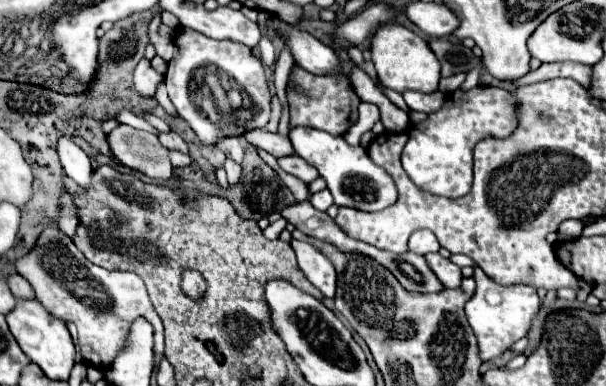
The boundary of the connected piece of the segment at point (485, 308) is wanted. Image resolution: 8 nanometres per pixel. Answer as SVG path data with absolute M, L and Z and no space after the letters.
M478 265L474 267L474 281L476 293L466 303L466 317L478 339L482 361L490 361L494 357L500 357L506 349L510 349L518 339L522 339L530 331L532 321L540 311L540 299L536 295L536 289L530 285L520 283L504 287L494 283Z

